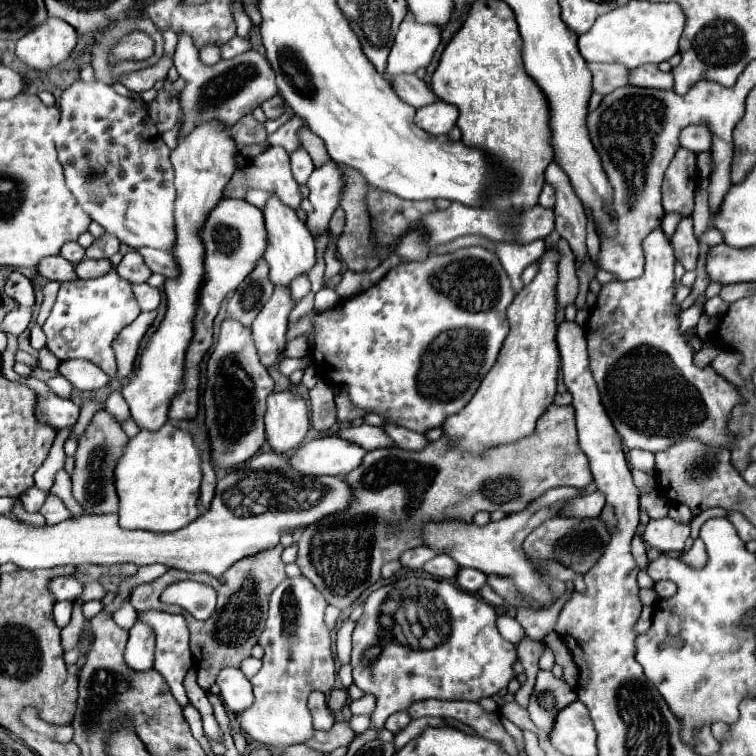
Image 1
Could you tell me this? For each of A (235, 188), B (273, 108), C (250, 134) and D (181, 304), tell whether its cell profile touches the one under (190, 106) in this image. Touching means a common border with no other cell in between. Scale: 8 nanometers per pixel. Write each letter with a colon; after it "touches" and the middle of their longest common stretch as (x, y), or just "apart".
A: apart
B: touches (269, 98)
C: touches (239, 119)
D: touches (204, 121)

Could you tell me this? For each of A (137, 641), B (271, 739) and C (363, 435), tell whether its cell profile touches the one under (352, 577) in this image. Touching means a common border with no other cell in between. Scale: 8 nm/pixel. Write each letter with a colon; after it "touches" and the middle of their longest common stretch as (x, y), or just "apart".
A: apart
B: touches (316, 588)
C: touches (381, 448)

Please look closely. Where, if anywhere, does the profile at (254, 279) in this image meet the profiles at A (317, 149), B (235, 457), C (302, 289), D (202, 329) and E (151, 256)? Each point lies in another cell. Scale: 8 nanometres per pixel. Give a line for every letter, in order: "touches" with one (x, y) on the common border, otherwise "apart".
A: apart
B: touches (239, 321)
C: apart
D: touches (247, 275)
E: apart

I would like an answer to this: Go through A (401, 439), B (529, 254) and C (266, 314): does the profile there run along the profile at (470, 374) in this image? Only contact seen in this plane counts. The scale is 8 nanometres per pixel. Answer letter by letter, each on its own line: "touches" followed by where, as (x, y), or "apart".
A: touches (405, 427)
B: touches (504, 269)
C: touches (286, 332)

